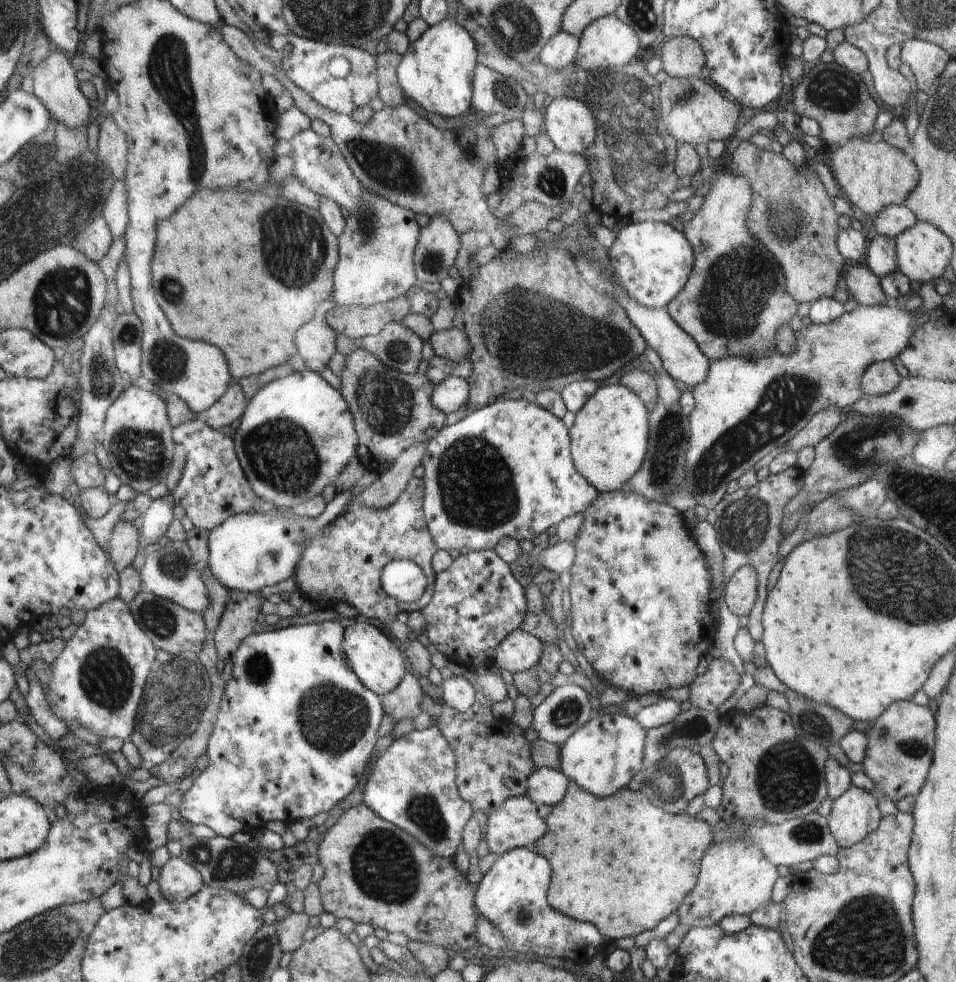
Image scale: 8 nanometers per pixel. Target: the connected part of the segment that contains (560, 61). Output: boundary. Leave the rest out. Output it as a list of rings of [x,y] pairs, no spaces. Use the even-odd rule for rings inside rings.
[[[562,30],[550,40],[539,54],[538,60],[555,69],[574,63],[579,47],[579,37]]]

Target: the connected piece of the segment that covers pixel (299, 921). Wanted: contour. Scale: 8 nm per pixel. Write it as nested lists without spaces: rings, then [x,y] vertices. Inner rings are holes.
[[[289,909],[283,920],[277,922],[277,937],[281,951],[294,952],[303,943],[303,936],[310,926],[310,916],[306,912],[294,912]]]

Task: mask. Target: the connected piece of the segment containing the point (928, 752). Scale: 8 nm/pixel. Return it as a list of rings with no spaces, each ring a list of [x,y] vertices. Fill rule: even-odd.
[[[900,700],[892,703],[868,730],[867,758],[862,760],[863,773],[875,784],[874,792],[886,796],[896,805],[906,796],[916,796],[923,790],[932,764],[935,748],[934,714],[928,706],[922,708],[914,702]]]

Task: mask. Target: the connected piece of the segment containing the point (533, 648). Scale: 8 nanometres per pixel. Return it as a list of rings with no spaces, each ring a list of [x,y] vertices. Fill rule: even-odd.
[[[520,628],[503,640],[496,655],[496,666],[512,673],[525,674],[538,664],[543,656],[543,648],[543,641],[539,637]]]

